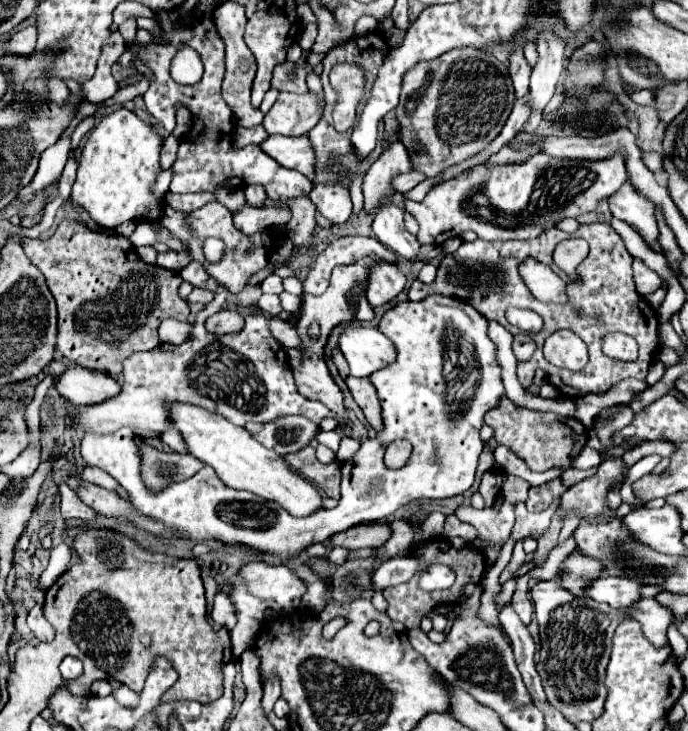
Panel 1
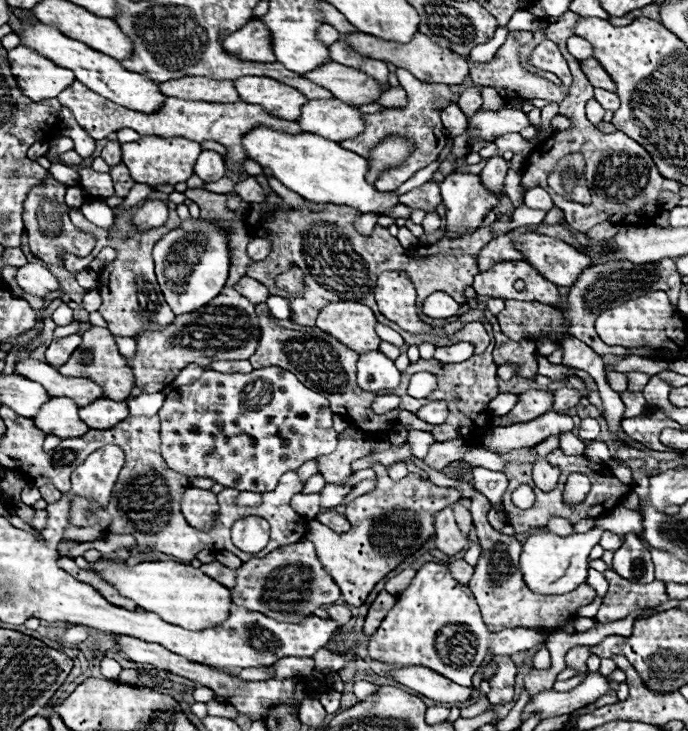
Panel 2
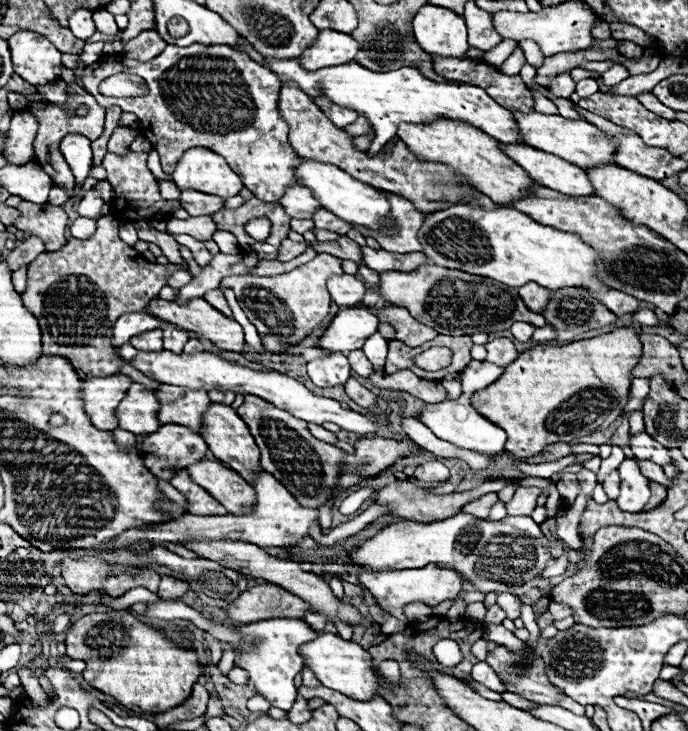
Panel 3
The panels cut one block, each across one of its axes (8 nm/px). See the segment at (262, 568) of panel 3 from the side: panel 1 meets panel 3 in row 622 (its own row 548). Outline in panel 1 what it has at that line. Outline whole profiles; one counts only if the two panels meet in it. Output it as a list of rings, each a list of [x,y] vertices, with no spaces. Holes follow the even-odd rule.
[[[370,522],[370,524],[358,524],[344,532],[338,532],[332,536],[334,546],[344,546],[348,550],[358,548],[380,548],[388,538],[392,530],[388,522]]]

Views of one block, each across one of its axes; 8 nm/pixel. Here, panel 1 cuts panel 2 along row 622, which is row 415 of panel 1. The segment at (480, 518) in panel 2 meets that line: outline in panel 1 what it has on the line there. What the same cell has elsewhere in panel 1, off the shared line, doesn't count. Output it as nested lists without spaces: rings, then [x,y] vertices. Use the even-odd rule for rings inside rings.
[[[508,398],[500,402],[498,408],[484,416],[484,422],[494,428],[494,438],[498,444],[510,448],[520,458],[526,460],[530,470],[544,472],[550,468],[572,468],[572,460],[580,454],[586,444],[586,428],[576,418],[564,418],[552,412],[534,412],[512,404]]]

